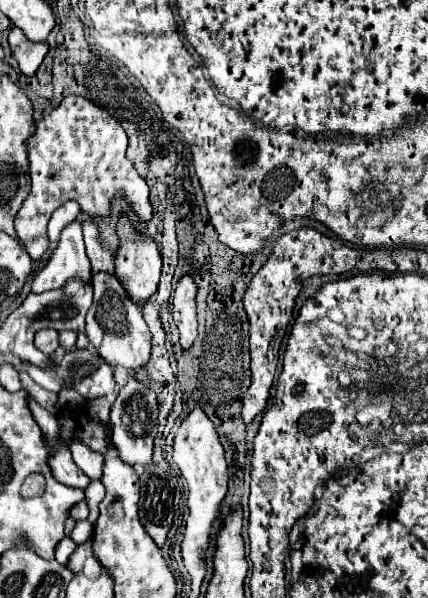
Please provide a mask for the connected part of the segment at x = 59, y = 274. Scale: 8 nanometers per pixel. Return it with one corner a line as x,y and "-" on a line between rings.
72,222
62,230
58,248
32,282
32,292
60,290
74,278
92,284
92,268
82,240
82,226
78,222

